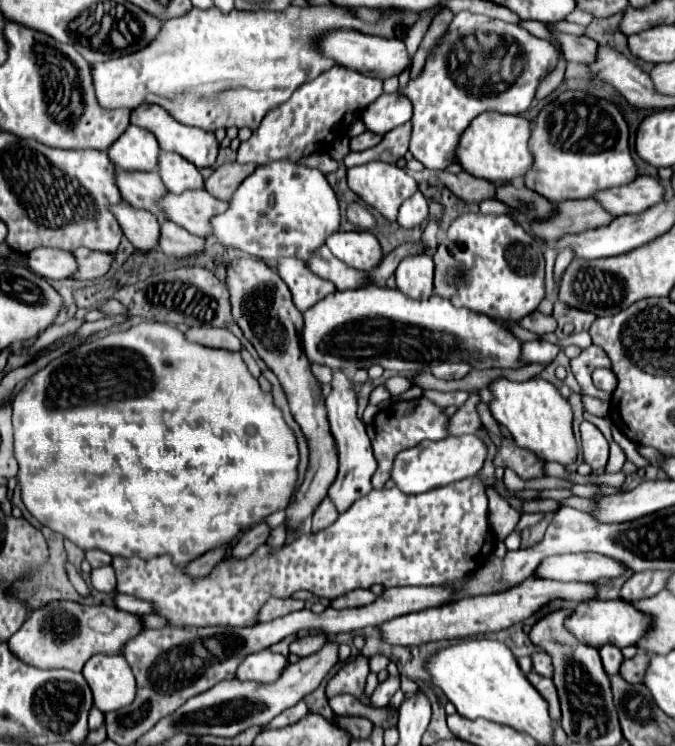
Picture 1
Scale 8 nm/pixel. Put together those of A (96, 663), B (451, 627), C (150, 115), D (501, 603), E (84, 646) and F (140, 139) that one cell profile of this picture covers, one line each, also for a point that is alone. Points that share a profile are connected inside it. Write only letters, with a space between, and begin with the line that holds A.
A
B D
C
E
F

